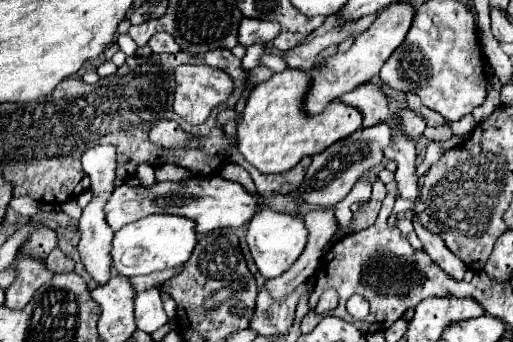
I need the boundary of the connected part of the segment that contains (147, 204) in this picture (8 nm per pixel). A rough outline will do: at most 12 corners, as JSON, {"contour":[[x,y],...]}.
{"contour":[[222,176],[120,186],[104,206],[116,232],[148,214],[196,234],[238,228],[258,198]]}

